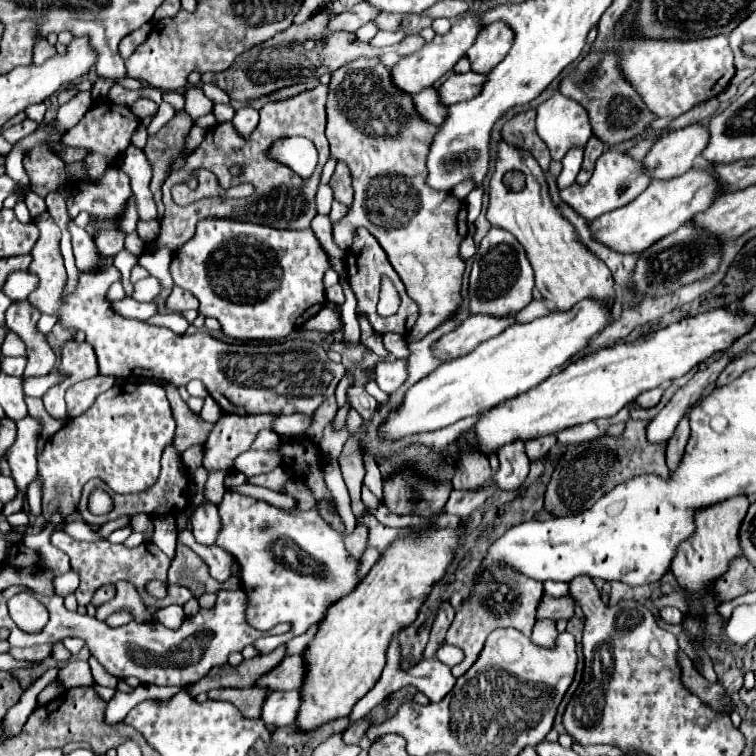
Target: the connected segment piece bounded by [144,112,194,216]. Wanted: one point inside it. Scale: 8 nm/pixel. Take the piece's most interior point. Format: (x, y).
(160, 149)

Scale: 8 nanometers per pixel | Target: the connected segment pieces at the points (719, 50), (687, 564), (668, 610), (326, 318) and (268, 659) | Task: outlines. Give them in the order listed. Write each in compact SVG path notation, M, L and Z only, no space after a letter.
M726 36L716 38L702 38L702 40L688 40L688 42L660 42L660 40L642 40L642 38L626 38L624 52L620 54L620 68L628 82L640 92L648 108L656 116L680 116L694 108L700 102L706 102L720 92L724 92L736 72L734 68L734 54L730 50Z
M736 496L712 506L698 508L694 512L696 530L690 538L680 542L680 546L676 548L676 556L672 558L672 572L678 584L694 596L692 602L694 608L698 608L700 604L696 600L696 594L706 592L706 588L726 572L730 560L740 554L740 544L736 542L736 530L740 530L740 522L744 518L744 512L748 510L748 504L750 502L746 496Z
M672 606L662 608L662 610L660 610L660 616L662 616L662 620L668 622L668 624L682 624L682 620L684 620L682 612L680 612L678 608L672 608Z
M324 308L320 314L316 314L316 318L310 318L304 324L304 330L318 330L322 334L332 334L338 330L338 318L330 308Z
M284 646L272 650L270 654L264 656L256 656L252 660L244 660L238 666L214 666L202 680L198 680L196 684L184 686L184 690L192 696L200 694L200 692L208 692L212 688L250 688L252 682L256 678L260 678L262 674L266 674L268 670L272 670L282 658L284 658Z

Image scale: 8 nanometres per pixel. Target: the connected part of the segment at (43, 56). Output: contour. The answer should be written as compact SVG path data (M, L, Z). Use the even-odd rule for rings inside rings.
M40 40L34 50L34 64L44 64L48 58L52 58L52 52L56 52L56 48L50 46L48 40Z

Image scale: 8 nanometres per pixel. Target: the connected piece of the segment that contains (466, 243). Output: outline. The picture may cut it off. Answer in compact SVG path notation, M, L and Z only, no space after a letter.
M467 235L461 242L459 248L460 257L464 260L471 258L476 254L477 248L475 246L473 237Z

